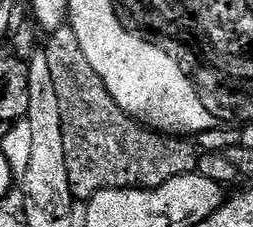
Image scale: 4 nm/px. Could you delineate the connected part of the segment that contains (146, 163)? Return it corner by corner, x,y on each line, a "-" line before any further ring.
70,26
54,30
47,37
48,45
43,45
46,63
54,78
54,90
58,94
58,106
62,106
62,143
66,146
66,174
70,174
73,197
86,202
94,194
111,188
157,188
175,176
187,176
195,169
198,159
193,141
175,134
165,134
145,128
133,116
120,109
118,102
110,98
110,90
98,78
94,66
82,54
78,34

